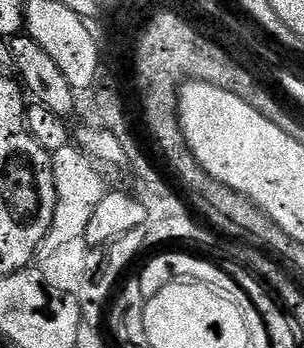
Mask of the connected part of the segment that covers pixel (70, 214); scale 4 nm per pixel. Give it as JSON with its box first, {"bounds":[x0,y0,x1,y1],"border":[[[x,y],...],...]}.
{"bounds":[43,146,109,253],"border":[[[69,146],[60,152],[52,152],[51,165],[57,186],[57,206],[51,230],[43,240],[44,253],[57,250],[57,246],[62,246],[65,242],[73,242],[73,238],[86,236],[89,218],[93,218],[97,202],[101,202],[101,198],[109,190],[108,185],[103,185],[103,176],[98,172],[99,168],[93,163],[91,156],[78,146]]]}

